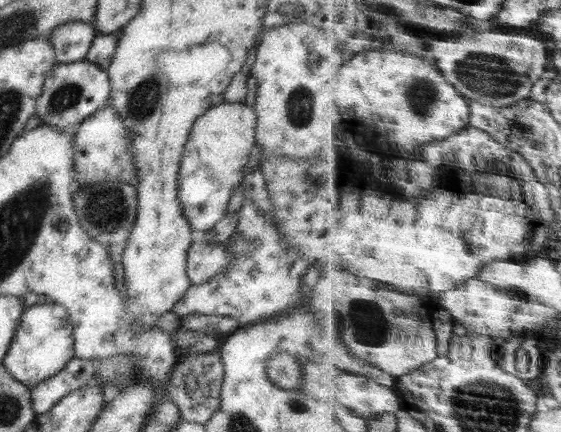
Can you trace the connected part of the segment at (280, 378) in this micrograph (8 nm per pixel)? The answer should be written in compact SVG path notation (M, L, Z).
M277 351L267 359L265 373L267 379L280 389L286 391L294 390L300 392L299 384L303 382L301 363L289 353L285 351Z

